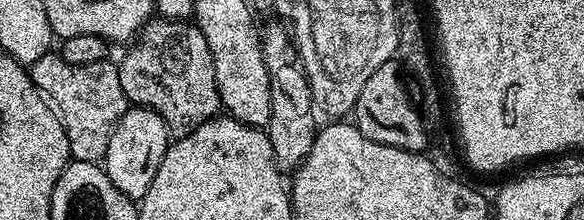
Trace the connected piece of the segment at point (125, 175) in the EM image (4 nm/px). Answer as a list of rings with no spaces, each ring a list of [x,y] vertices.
[[[128,106],[109,137],[109,149],[105,160],[109,181],[113,181],[113,185],[117,185],[121,193],[141,201],[157,173],[157,165],[161,165],[165,157],[168,146],[169,132],[165,120],[148,107]]]

